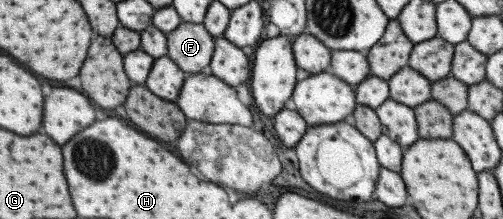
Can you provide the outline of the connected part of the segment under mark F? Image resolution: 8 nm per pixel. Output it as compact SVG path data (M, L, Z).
M181 22L166 34L166 56L185 73L199 74L210 65L214 50L214 38L196 23Z

